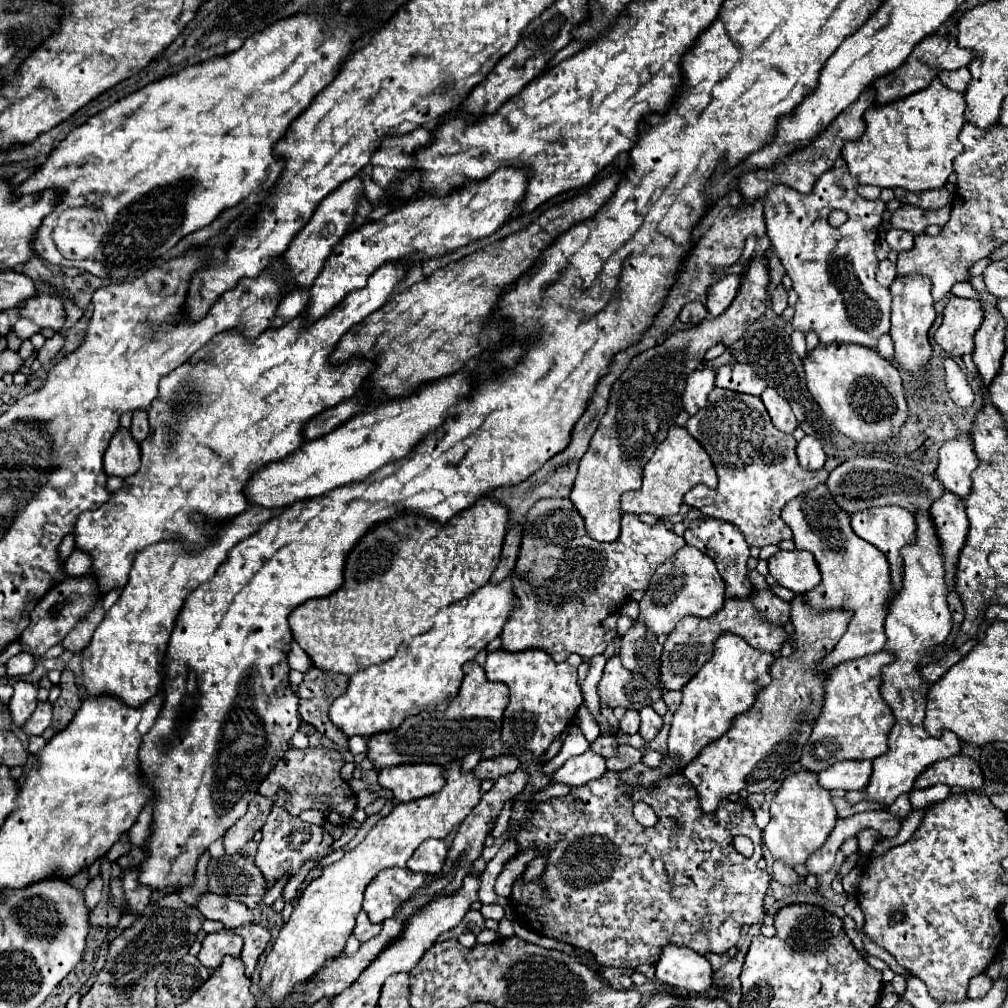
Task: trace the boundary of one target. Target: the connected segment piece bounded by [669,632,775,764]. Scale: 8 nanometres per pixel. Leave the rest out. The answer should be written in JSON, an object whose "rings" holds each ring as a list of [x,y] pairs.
{"rings":[[[725,632],[715,640],[713,656],[703,664],[693,680],[681,690],[683,700],[679,710],[673,714],[671,732],[669,732],[669,752],[681,756],[683,764],[691,762],[703,746],[721,738],[733,718],[753,706],[755,692],[761,686],[769,684],[769,666],[775,662],[773,652],[757,650],[737,634]]]}

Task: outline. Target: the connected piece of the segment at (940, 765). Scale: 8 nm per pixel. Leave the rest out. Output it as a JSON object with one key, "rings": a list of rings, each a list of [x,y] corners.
{"rings":[[[955,754],[951,758],[939,760],[931,764],[925,772],[921,772],[915,780],[915,788],[929,788],[935,784],[947,784],[951,788],[963,788],[963,790],[979,790],[985,782],[981,768],[977,762],[969,756]]]}

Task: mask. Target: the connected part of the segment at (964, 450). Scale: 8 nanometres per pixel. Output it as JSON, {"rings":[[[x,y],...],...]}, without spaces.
{"rings":[[[959,434],[939,448],[939,466],[935,476],[945,490],[965,498],[971,490],[971,472],[979,466],[971,434]]]}

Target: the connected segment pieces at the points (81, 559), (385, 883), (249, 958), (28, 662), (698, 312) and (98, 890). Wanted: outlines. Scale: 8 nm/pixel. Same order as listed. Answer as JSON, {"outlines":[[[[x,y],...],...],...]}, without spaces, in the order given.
{"outlines":[[[[73,550],[65,562],[67,576],[85,576],[93,566],[93,558],[85,550]]],[[[389,868],[381,874],[377,874],[377,878],[373,878],[373,882],[367,886],[365,890],[365,898],[363,898],[363,910],[367,912],[369,920],[373,924],[383,924],[383,920],[387,918],[393,918],[401,906],[411,900],[413,896],[431,896],[431,894],[439,894],[443,888],[447,888],[449,880],[453,876],[445,874],[445,876],[439,876],[435,880],[429,882],[429,874],[425,872],[411,872],[411,870],[403,870],[403,868]]],[[[259,924],[239,926],[239,928],[235,928],[235,934],[239,934],[245,940],[241,960],[245,962],[245,974],[251,976],[255,966],[257,966],[257,960],[259,960],[261,952],[267,948],[267,944],[271,940],[271,934],[269,934],[267,928],[259,926]]],[[[19,652],[17,656],[9,658],[9,662],[5,664],[7,666],[7,676],[25,676],[33,670],[33,656],[27,654],[27,652]]],[[[689,302],[689,304],[683,306],[683,310],[679,314],[679,320],[685,322],[685,324],[699,324],[699,322],[703,322],[707,318],[707,314],[709,312],[707,312],[705,304],[701,304],[701,302]]],[[[95,876],[93,880],[89,880],[89,884],[85,888],[85,902],[87,902],[89,910],[93,910],[97,906],[101,896],[103,896],[103,878]]]]}

